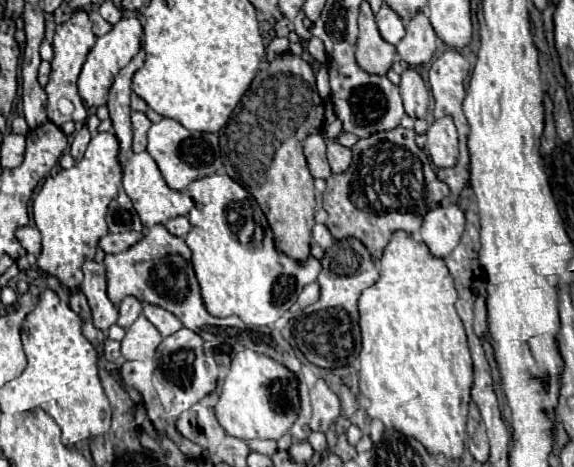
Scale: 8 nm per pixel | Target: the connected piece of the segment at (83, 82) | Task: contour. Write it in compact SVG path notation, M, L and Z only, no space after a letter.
M135 17L121 19L119 23L113 25L113 29L107 35L97 37L97 41L95 41L93 49L89 51L87 61L85 61L83 69L81 69L79 81L77 81L79 95L81 95L81 99L89 107L101 107L101 105L107 103L111 81L119 73L119 69L125 67L135 57L135 53L139 53L139 49L141 49L141 37L143 37L143 27L141 27L139 19L135 19Z

